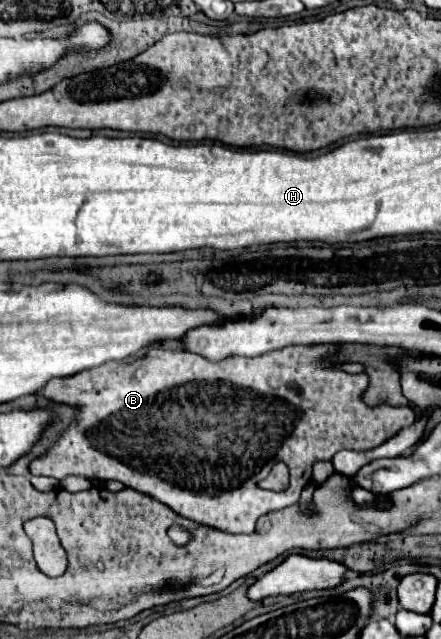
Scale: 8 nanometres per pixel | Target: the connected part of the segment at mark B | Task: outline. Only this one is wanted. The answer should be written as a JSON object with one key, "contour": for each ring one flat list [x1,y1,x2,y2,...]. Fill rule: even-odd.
{"contour":[[293,345,293,347,285,347,281,351,271,351,265,353,261,357,227,357,223,361,209,361,197,353,191,351,165,351,159,347,151,347,147,357,141,361,133,361,133,363,107,363,103,367,97,367,93,371,83,371,81,379,79,379,79,399,77,395,77,385,75,379,77,375,69,377,69,379,53,379,47,385,47,391,39,391,41,395,59,401,59,403,71,403,71,405,79,405,81,407,81,415,79,421,73,423,57,441,57,445,47,451,41,459,35,459,31,463,31,475,47,475,47,477,55,477,55,479,65,479,69,475,77,475,77,477,85,477,85,479,99,479,99,481,107,481,107,479,115,479,121,481,125,487,133,487,137,491,143,491,151,497,155,497,157,501,165,503,167,507,171,507,175,513,189,517,197,523,203,525,211,525,211,527,219,527,223,531,229,533,251,533,255,529,255,521,269,513,269,511,277,511,283,507,289,507,293,503,299,501,299,495,303,491,303,487,311,481,311,467,313,461,325,461,331,459,337,451,341,449,351,449,351,451,369,451,379,447,381,443,385,443,387,439,391,439,399,429,411,425,415,421,415,411,411,407,367,407,365,403,361,403,361,373,353,375,343,371,341,367,335,365,335,355,341,351,339,345,313,345,313,347,303,347,303,345],[283,461,289,467,291,473,291,485,289,489,285,489,283,493,273,493,273,491,265,491,259,489,257,483,261,479,265,479,271,471,271,467]]}

